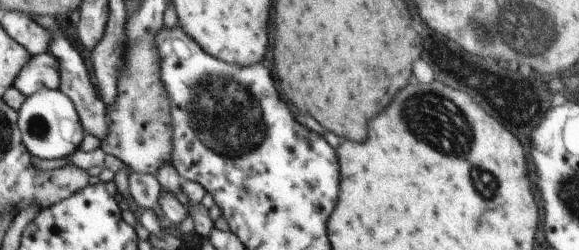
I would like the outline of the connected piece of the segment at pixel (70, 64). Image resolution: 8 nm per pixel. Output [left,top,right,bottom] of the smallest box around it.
[34,18,109,141]

